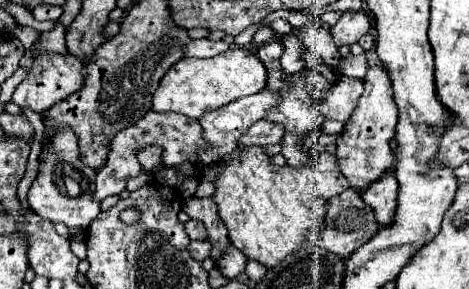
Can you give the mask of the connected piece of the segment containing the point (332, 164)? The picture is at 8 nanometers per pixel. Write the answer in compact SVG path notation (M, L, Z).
M249 146L243 148L237 160L225 166L215 180L215 188L215 202L229 230L231 244L241 250L247 260L255 260L271 270L289 254L301 250L311 232L323 228L329 198L349 186L337 166L337 156L329 154L325 148L317 148L309 166L279 168L271 164L263 148Z

